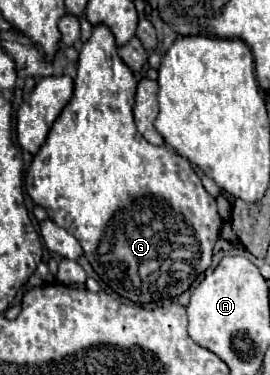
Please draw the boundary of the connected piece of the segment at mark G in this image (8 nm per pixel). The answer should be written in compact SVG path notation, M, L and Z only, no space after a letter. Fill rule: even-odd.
M98 24L94 26L94 32L90 36L88 42L84 42L82 50L80 50L80 58L78 58L78 76L74 80L74 96L68 102L68 106L62 110L62 114L58 116L58 120L54 122L44 146L40 148L40 152L34 156L30 170L26 174L26 192L30 194L30 198L40 204L50 218L66 228L72 236L78 238L84 256L88 258L90 266L94 268L94 272L102 278L102 282L106 282L116 294L120 294L122 298L130 300L130 302L138 302L138 304L150 304L150 302L162 302L162 300L172 300L176 296L180 296L182 292L186 292L192 282L212 264L212 248L218 240L218 232L222 226L222 218L216 210L216 200L204 190L198 174L194 172L192 164L178 156L172 148L168 146L154 146L148 140L144 140L144 136L136 130L134 118L132 118L132 106L134 106L134 96L136 96L136 78L134 74L128 70L128 66L118 58L118 46L114 42L114 36L110 32L108 26Z

